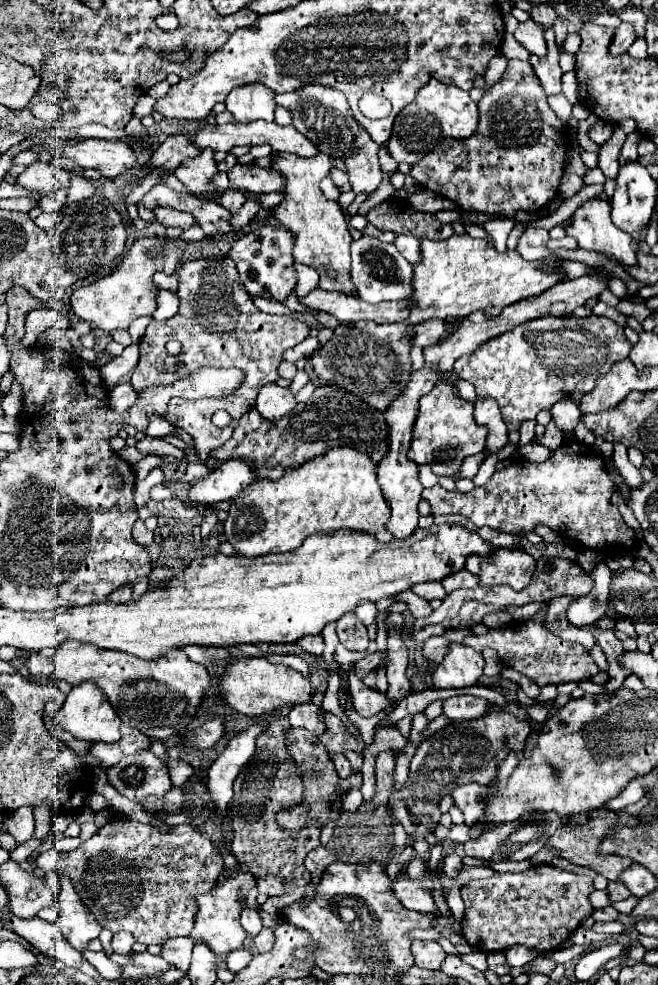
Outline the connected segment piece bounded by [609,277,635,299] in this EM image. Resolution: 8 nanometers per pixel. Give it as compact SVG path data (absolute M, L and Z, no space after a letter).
M611 279L609 281L609 291L613 293L613 295L617 295L619 299L625 299L625 297L635 297L635 293L629 293L627 291L627 287L625 287L625 283L621 281L621 279Z

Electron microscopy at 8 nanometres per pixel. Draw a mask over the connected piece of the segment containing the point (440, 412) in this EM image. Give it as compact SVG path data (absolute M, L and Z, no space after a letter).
M441 381L441 385L433 387L433 393L427 393L419 399L419 413L413 425L409 459L417 465L439 463L439 475L453 477L463 457L485 451L485 433L487 429L479 427L473 419L473 403L455 395L453 383Z

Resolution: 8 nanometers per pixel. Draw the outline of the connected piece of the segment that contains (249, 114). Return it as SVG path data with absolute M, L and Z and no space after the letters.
M255 83L255 85L235 87L225 99L225 105L237 123L249 123L257 119L273 121L273 111L277 103L271 89Z

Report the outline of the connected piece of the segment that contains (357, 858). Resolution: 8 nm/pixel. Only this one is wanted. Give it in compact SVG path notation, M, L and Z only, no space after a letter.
M373 799L361 803L357 811L341 811L337 825L333 829L333 841L329 841L325 847L319 845L305 857L305 867L311 873L311 887L315 887L321 881L321 873L333 861L349 861L349 863L377 861L381 863L381 867L387 867L391 849L393 849L393 823L385 805L381 807L377 799Z

